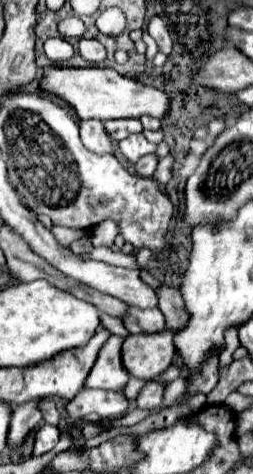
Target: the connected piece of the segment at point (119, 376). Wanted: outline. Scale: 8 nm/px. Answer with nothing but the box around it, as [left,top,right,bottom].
[84,336,130,392]

